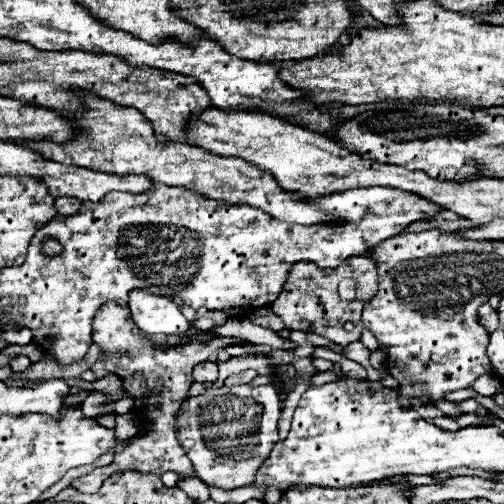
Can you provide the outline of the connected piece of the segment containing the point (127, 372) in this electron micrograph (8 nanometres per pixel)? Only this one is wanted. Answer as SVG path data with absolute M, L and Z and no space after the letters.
M107 302L97 310L97 314L93 318L93 342L101 346L105 356L93 364L93 372L95 372L95 378L103 378L107 374L117 374L125 382L125 388L129 390L129 394L133 398L137 398L143 404L157 406L157 408L139 410L139 414L143 414L143 418L149 422L145 434L141 438L135 438L131 442L131 446L127 446L121 454L115 454L115 460L109 466L95 468L87 476L81 476L71 482L71 486L77 488L79 492L95 494L101 488L105 478L109 478L113 472L121 472L121 470L137 470L143 474L153 472L159 476L167 470L173 470L179 476L195 476L195 470L191 468L187 454L183 452L183 448L179 446L179 442L175 438L175 414L177 414L181 402L189 396L187 390L193 384L193 376L191 376L193 366L209 360L209 356L219 350L217 348L219 342L217 340L211 340L207 344L189 342L189 344L167 346L167 348L157 350L157 346L151 340L143 338L143 334L139 332L139 328L135 328L135 324L129 320L129 316L131 316L129 308L123 308L115 302Z

